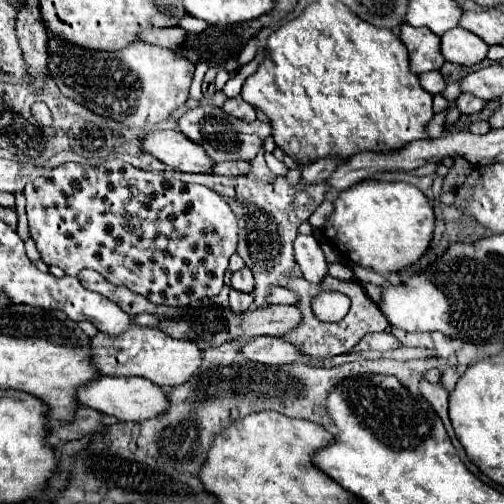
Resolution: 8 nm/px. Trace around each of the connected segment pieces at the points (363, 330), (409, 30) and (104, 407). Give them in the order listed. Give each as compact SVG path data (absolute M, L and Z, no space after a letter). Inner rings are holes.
M290 276L284 280L284 286L294 290L298 296L300 296L300 302L298 302L298 308L302 310L302 324L286 334L284 338L290 340L292 344L296 344L298 348L302 348L302 352L306 356L312 356L312 358L330 358L330 356L336 356L336 354L348 354L358 342L362 336L370 334L370 332L384 332L388 328L388 320L386 316L380 312L380 308L364 294L364 290L360 288L358 282L342 282L342 280L336 280L332 276L326 276L322 280L322 284L310 284L308 280L304 278L296 278L296 276ZM320 292L344 292L350 300L352 300L352 306L350 306L350 312L344 316L344 320L340 322L322 322L314 316L312 312L312 300L320 294Z
M404 24L400 32L400 40L408 48L410 70L414 74L440 70L442 64L446 62L444 56L440 56L440 38L432 34L428 28L414 28L410 24Z
M100 376L98 380L92 380L90 384L82 386L78 390L78 400L82 406L94 408L106 416L114 416L118 420L132 420L142 422L148 418L154 418L162 412L166 412L166 392L158 384L150 384L146 378L112 378L112 376Z

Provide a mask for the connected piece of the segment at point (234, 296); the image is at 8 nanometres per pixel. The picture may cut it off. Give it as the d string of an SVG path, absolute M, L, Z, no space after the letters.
M230 290L230 308L232 308L232 312L246 312L246 310L250 310L252 302L254 302L252 294Z

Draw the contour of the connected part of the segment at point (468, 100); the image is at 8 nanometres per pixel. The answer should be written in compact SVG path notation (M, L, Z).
M464 92L464 94L460 94L460 96L458 96L456 106L458 106L460 114L474 114L474 112L480 112L480 110L486 106L486 100L476 98L476 96L472 96L472 94Z

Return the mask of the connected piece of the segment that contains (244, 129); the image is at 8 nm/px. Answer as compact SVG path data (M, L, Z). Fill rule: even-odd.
M202 102L198 108L188 110L180 120L180 132L186 134L192 142L200 144L206 154L214 160L214 162L226 162L226 160L254 160L258 150L262 148L264 140L268 136L272 136L272 126L268 122L242 122L238 118L226 118L226 114L222 112L222 108L210 104L210 102Z

